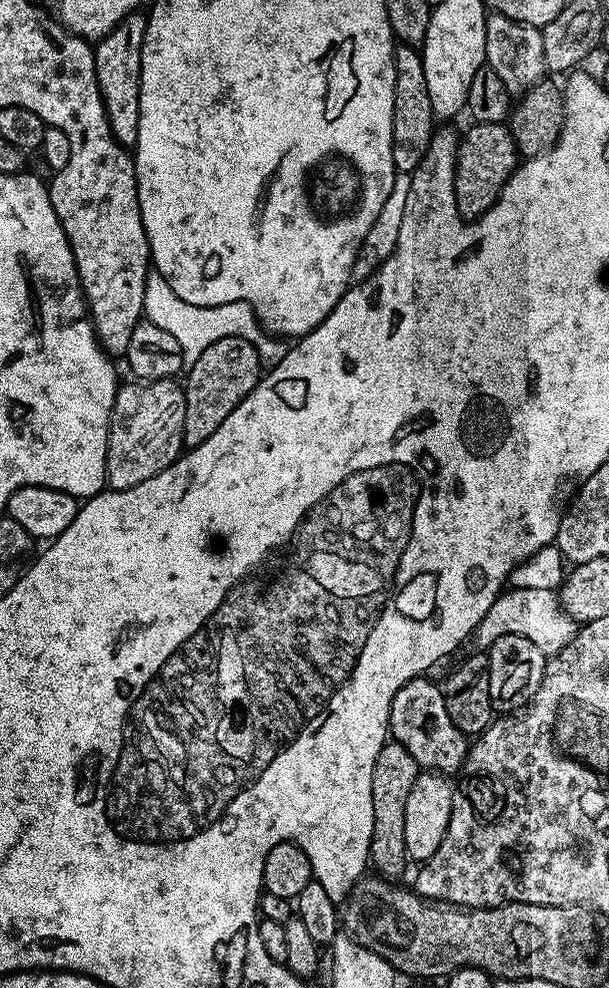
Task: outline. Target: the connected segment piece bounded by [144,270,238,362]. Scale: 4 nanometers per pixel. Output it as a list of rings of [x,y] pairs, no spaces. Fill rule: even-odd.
[[[149,271],[144,287],[144,316],[154,326],[162,326],[162,330],[168,331],[182,346],[182,354],[185,361],[191,362],[206,350],[208,344],[218,342],[223,336],[237,335],[235,304],[219,304],[218,306],[194,306],[190,302],[182,302],[174,290],[170,290],[170,282],[162,278],[160,273]]]

